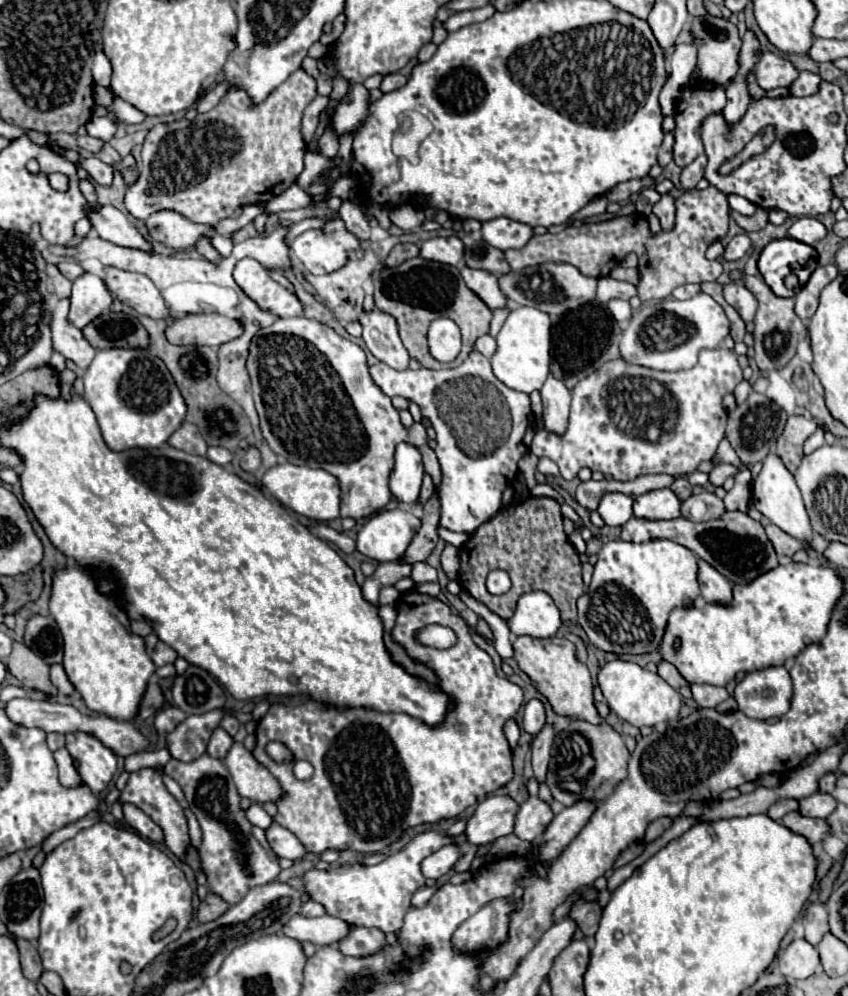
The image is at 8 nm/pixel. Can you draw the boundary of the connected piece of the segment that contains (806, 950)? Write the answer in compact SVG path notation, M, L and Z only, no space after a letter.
M794 939L778 957L778 967L786 977L806 979L820 965L818 951L806 939Z

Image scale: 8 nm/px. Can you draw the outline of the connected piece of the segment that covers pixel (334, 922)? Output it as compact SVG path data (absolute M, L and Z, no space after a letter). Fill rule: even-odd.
M294 915L286 925L282 925L282 935L296 941L310 941L314 945L338 943L338 939L342 939L346 931L350 931L350 925L332 915L322 915L316 919Z

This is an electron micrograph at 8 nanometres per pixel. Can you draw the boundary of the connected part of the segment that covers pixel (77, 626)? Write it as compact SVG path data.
M66 567L54 575L50 615L64 639L64 671L86 707L118 721L134 719L156 665L144 649L144 639L130 631L130 621L116 605L116 597L102 595L86 569Z

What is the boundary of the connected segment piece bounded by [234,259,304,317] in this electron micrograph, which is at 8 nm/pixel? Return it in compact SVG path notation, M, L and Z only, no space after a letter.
M242 259L234 267L234 281L238 287L264 311L278 317L302 315L302 301L286 287L264 275L264 267L254 259Z

